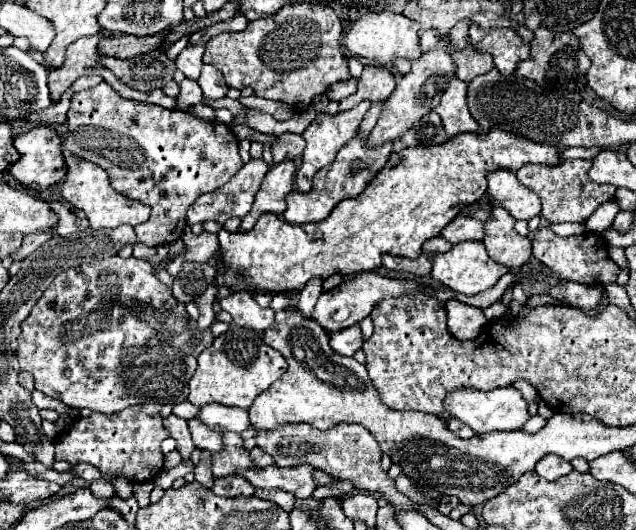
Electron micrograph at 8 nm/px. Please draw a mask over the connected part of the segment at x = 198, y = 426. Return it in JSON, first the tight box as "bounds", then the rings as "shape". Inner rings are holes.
{"bounds":[187,420,221,452],"shape":[[[187,420],[193,442],[199,450],[209,450],[209,452],[219,452],[221,450],[221,432],[213,432],[211,428],[207,428],[205,424],[201,424],[199,420]]]}

